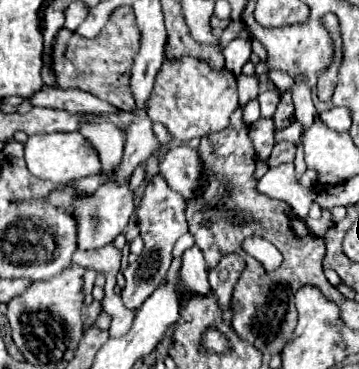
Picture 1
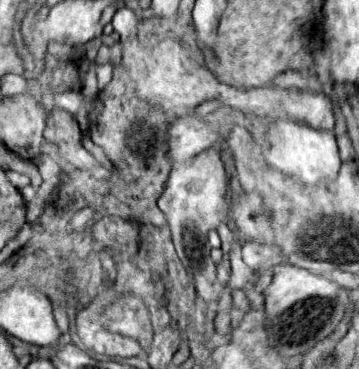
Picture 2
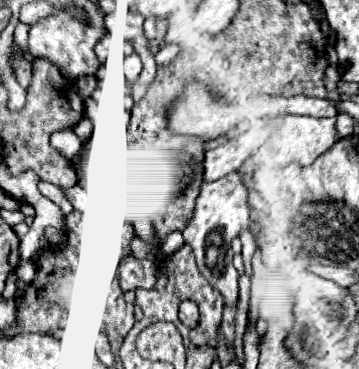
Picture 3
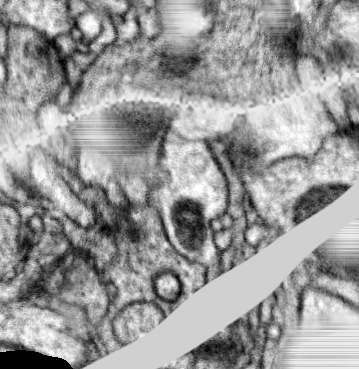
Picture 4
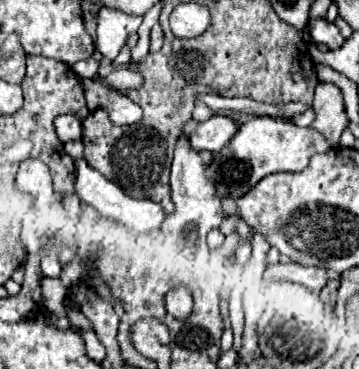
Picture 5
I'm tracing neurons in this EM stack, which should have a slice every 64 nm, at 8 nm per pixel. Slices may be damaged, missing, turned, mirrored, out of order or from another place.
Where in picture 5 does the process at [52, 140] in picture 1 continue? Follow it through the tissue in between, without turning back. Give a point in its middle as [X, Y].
[265, 145]

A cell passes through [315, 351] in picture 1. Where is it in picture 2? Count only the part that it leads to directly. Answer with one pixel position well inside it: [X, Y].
[23, 311]

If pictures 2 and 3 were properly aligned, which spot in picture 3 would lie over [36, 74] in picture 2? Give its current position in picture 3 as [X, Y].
[21, 107]

